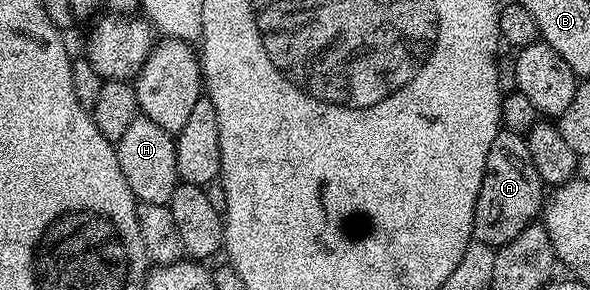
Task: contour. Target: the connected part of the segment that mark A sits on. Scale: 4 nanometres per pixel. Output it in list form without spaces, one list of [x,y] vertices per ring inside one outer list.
[[[501,128],[494,143],[490,143],[490,155],[486,155],[486,171],[482,175],[482,187],[474,211],[473,238],[493,247],[510,243],[518,231],[541,216],[545,200],[546,185],[534,167],[525,138]]]

